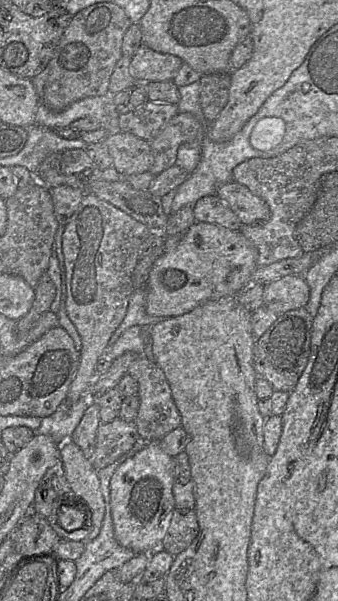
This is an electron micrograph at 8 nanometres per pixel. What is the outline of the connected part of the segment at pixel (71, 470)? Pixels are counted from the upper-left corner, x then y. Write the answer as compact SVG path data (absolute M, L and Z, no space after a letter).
M70 439L60 445L60 459L72 493L85 501L91 511L92 530L86 542L99 533L105 513L97 471L82 450Z

